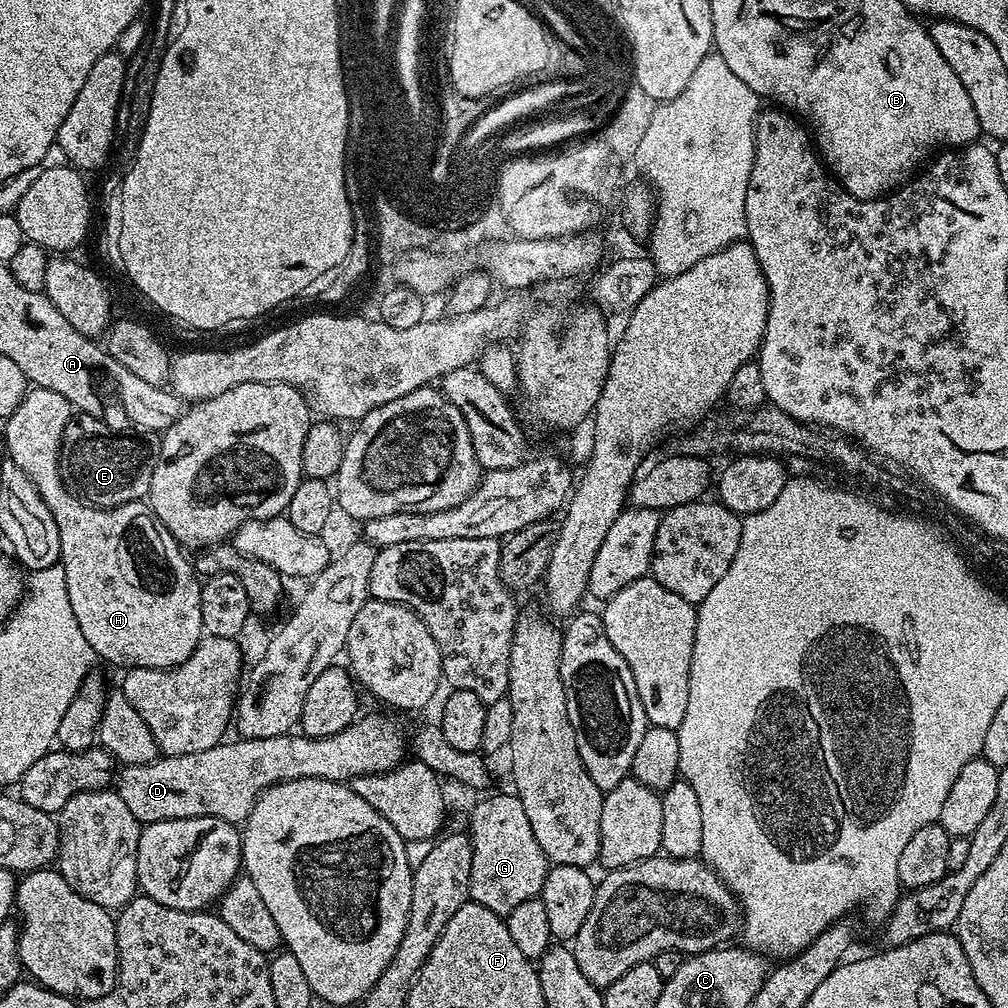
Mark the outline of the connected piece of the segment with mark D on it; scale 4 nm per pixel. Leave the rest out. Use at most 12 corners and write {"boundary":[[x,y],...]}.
{"boundary":[[364,716],[161,755],[118,772],[141,825],[240,826],[264,789],[351,781],[405,759],[406,736]]}

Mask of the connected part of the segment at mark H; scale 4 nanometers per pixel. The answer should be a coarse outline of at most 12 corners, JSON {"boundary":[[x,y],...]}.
{"boundary":[[29,387],[7,459],[54,514],[66,594],[108,664],[173,668],[201,581],[147,503],[60,473],[71,402]]}

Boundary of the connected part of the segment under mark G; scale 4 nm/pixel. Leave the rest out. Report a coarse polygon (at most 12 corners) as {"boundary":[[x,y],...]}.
{"boundary":[[488,796],[466,831],[472,902],[507,918],[550,865],[517,796]]}

